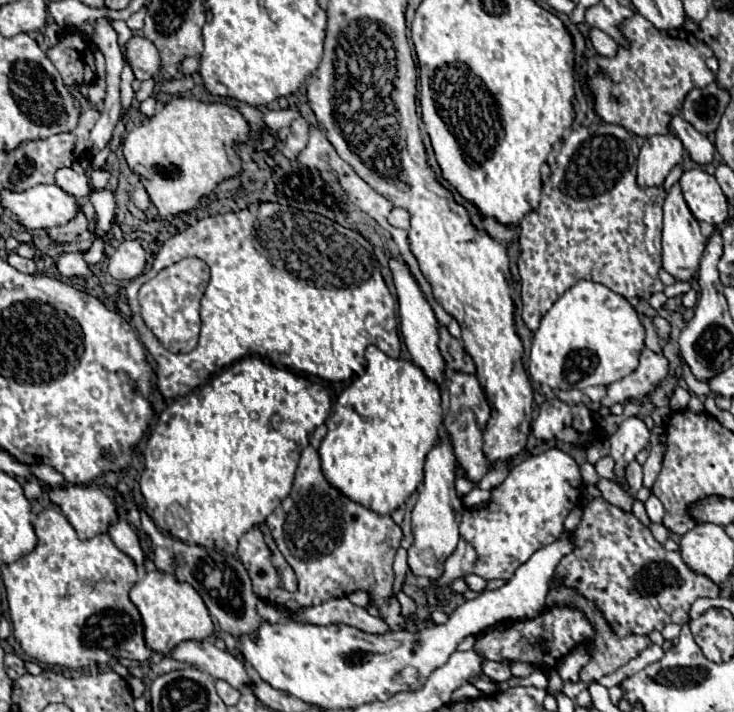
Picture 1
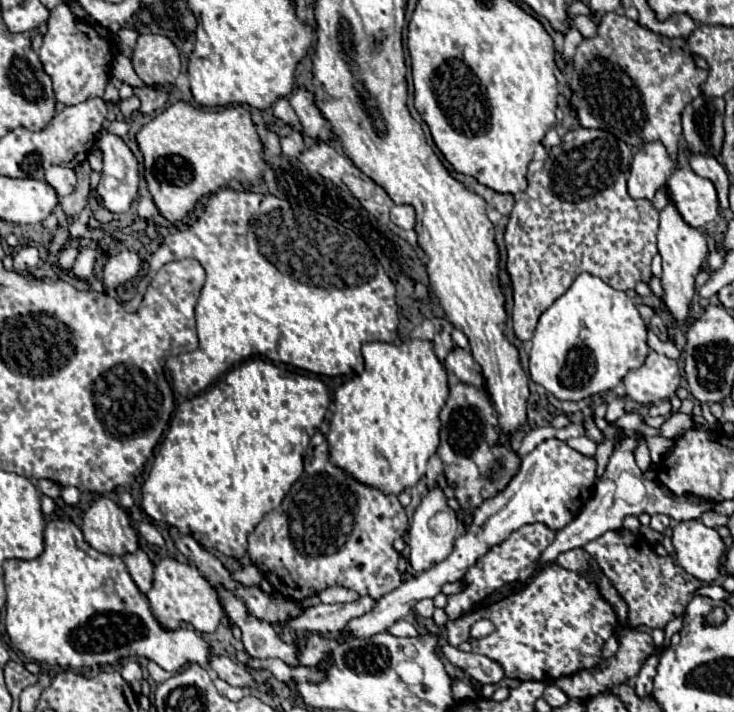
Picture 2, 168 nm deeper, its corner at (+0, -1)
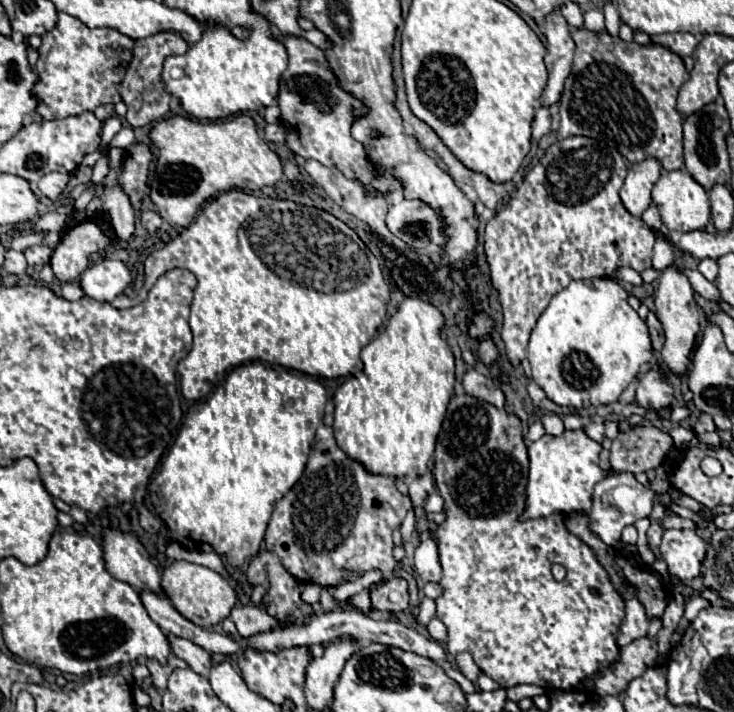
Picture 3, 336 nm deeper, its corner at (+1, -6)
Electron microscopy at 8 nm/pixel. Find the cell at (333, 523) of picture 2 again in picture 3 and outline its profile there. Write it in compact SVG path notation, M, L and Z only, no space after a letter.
M320 425L316 431L316 439L312 443L312 451L304 475L274 507L264 537L264 549L278 555L282 567L298 581L318 583L322 587L332 587L346 581L358 581L364 573L378 569L384 573L384 579L380 583L370 585L372 591L376 587L382 587L388 579L394 577L394 569L398 561L392 555L394 549L392 533L394 529L400 527L410 507L412 507L410 499L396 489L394 479L386 475L370 475L360 463L348 459L338 449L332 429Z

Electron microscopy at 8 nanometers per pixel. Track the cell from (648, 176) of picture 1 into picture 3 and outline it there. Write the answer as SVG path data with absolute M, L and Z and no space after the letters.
M644 159L640 163L630 165L620 197L624 207L632 215L642 215L646 207L652 203L652 187L660 179L660 175L662 167L658 159Z

